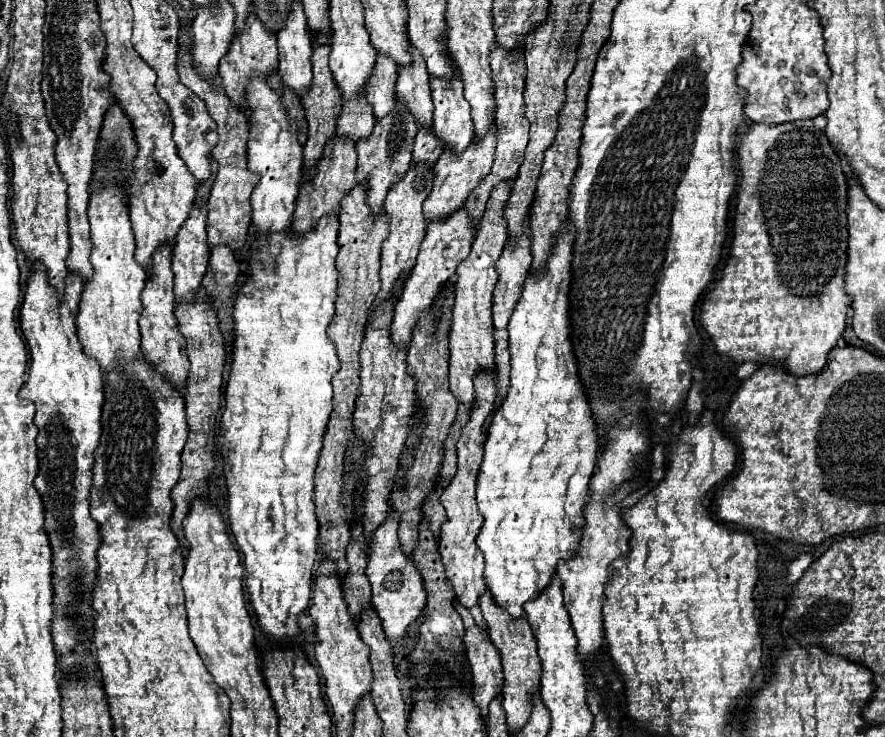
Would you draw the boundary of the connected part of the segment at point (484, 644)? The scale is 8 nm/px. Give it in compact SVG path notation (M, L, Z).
M455 599L455 609L459 611L465 625L465 655L471 667L473 679L473 697L481 709L481 715L487 717L487 707L491 699L503 689L503 673L501 673L501 655L497 647L491 643L489 633L475 625L471 613Z

